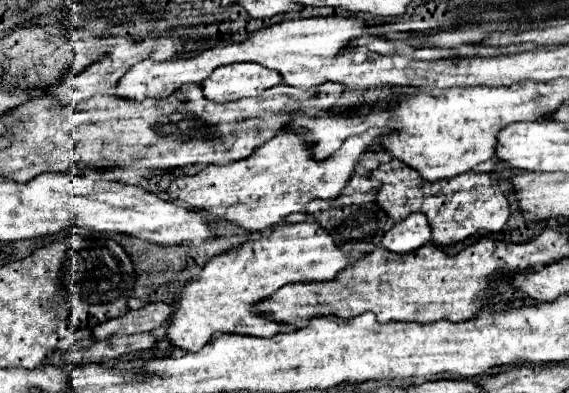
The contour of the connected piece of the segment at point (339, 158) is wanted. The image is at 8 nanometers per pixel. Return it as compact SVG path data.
M282 130L244 160L226 166L208 166L194 176L176 176L168 188L168 196L186 202L190 210L208 212L210 216L228 220L248 232L262 232L264 228L280 224L288 214L302 212L310 200L338 198L348 184L360 154L367 148L361 135L352 136L342 144L342 150L330 156L330 160L316 162L310 160L310 150L300 134Z

